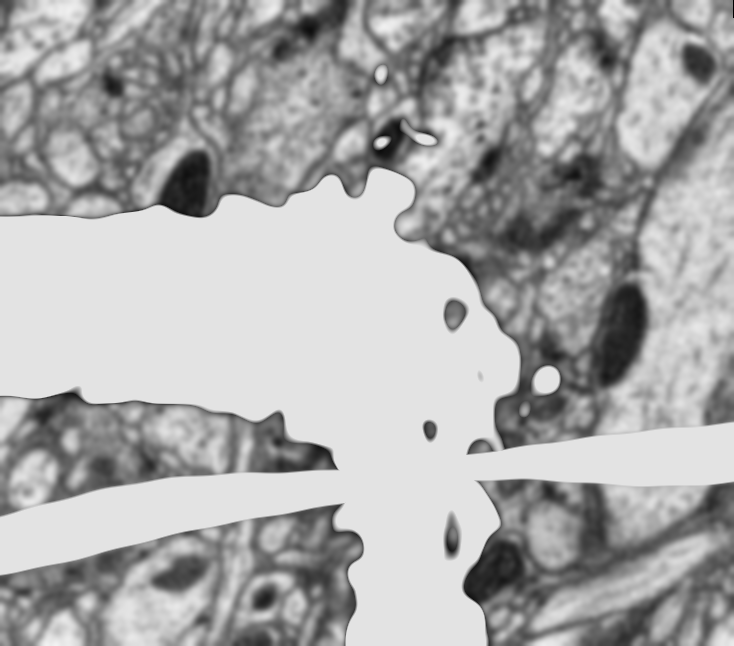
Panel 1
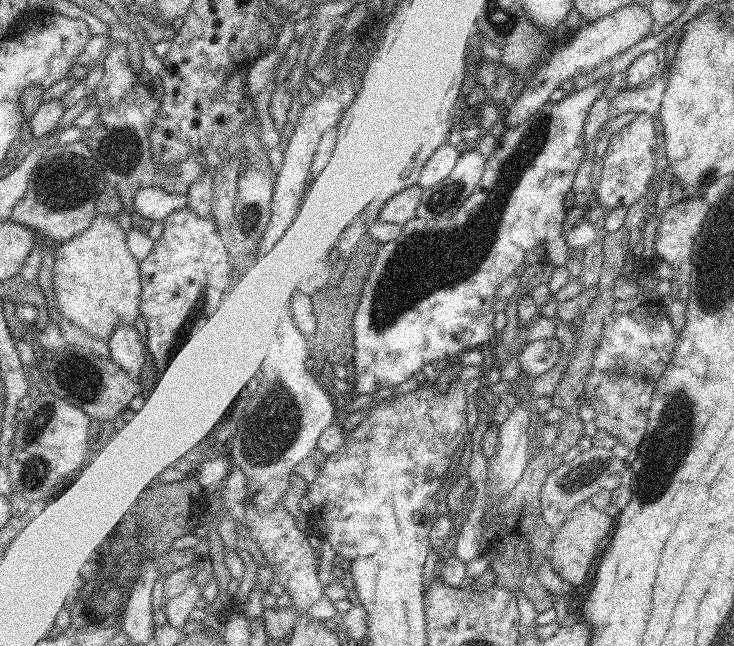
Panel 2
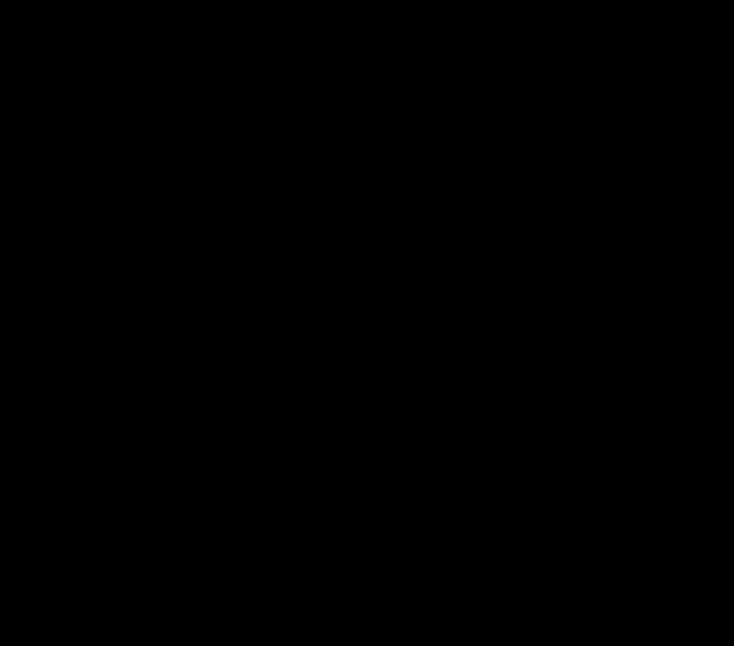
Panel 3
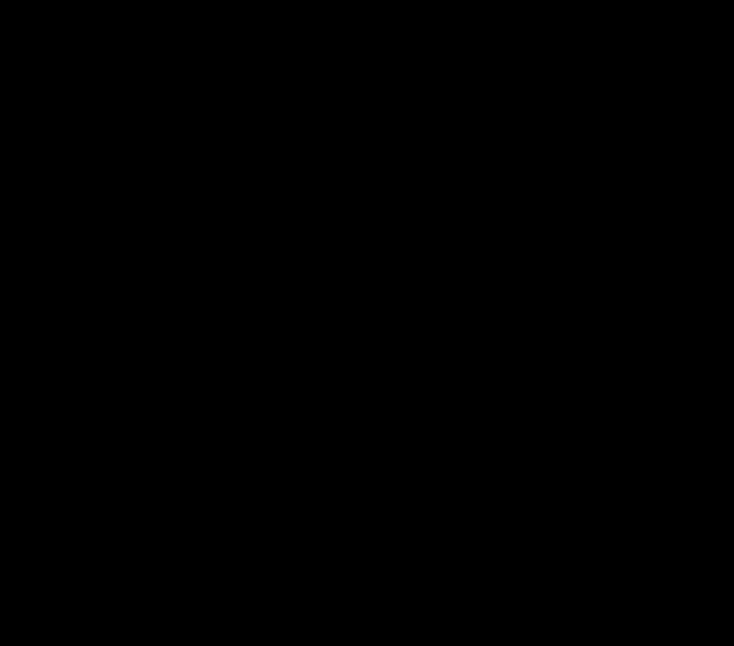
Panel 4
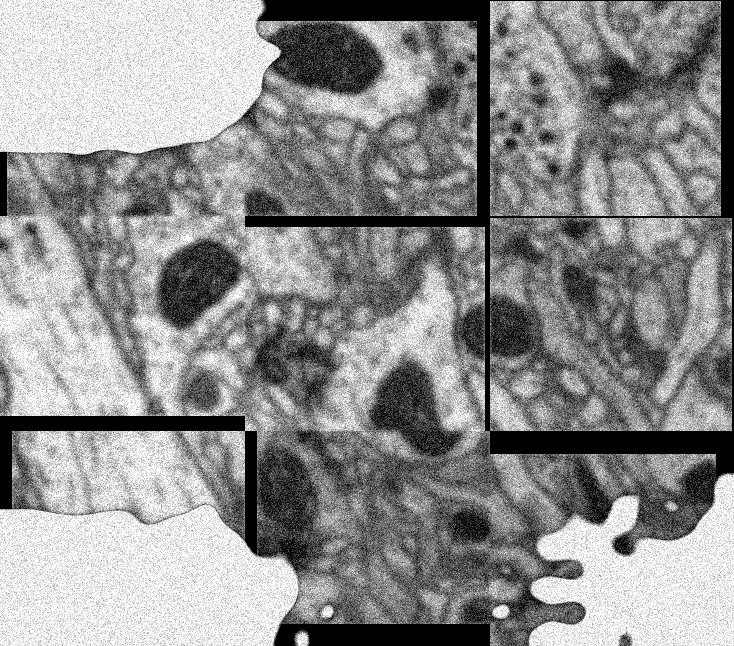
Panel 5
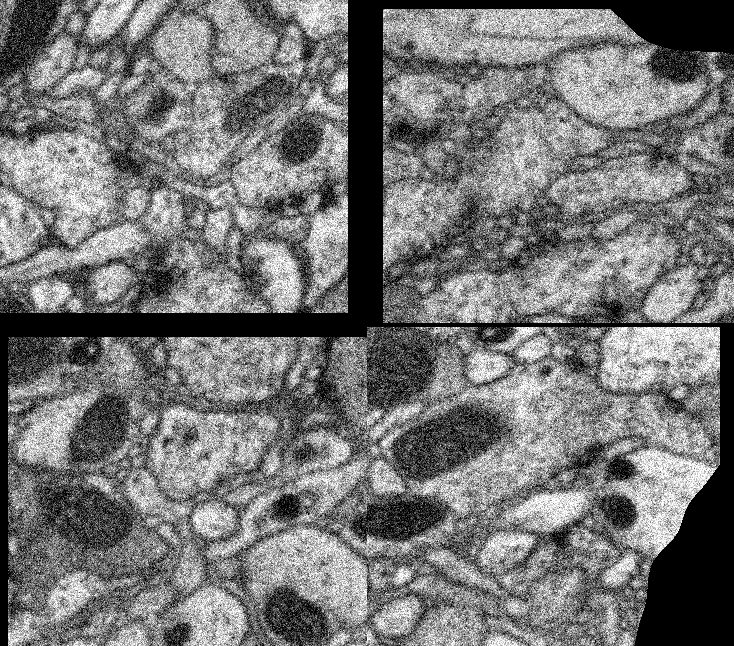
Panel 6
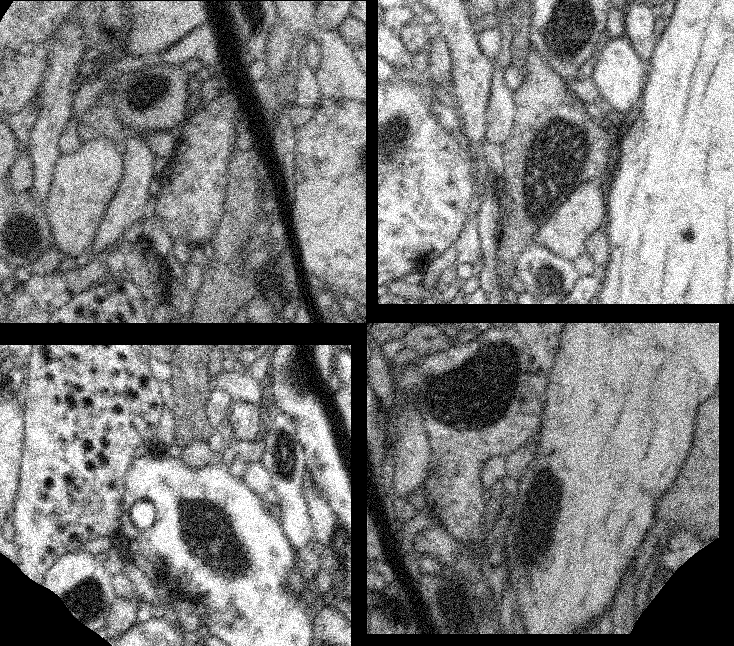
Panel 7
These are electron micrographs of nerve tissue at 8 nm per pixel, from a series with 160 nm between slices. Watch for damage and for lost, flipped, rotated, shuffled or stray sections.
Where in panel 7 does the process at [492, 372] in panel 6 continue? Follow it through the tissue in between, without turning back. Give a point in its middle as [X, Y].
[247, 422]

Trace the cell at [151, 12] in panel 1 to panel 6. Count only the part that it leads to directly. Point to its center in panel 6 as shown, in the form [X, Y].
[628, 564]

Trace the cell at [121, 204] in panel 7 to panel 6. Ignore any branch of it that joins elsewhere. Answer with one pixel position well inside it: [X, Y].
[211, 518]

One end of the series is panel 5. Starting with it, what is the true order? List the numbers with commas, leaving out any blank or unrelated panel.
5, 7, 2, 1, 6

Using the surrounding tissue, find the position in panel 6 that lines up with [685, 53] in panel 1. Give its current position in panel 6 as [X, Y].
[692, 79]

